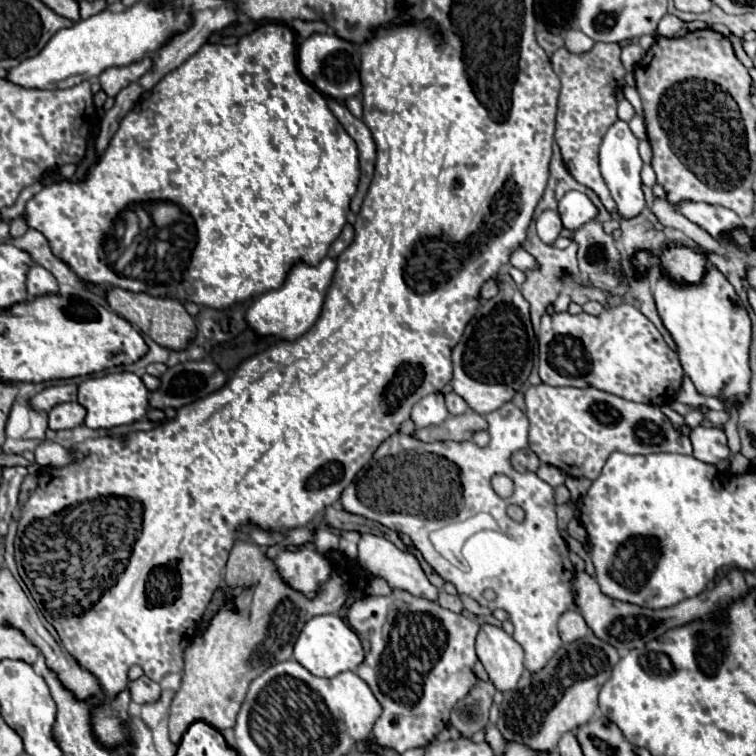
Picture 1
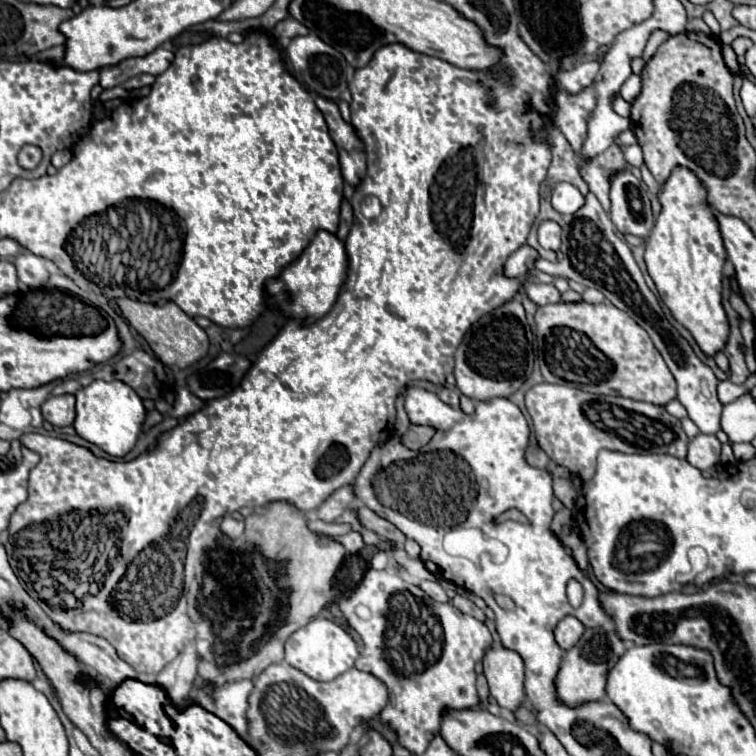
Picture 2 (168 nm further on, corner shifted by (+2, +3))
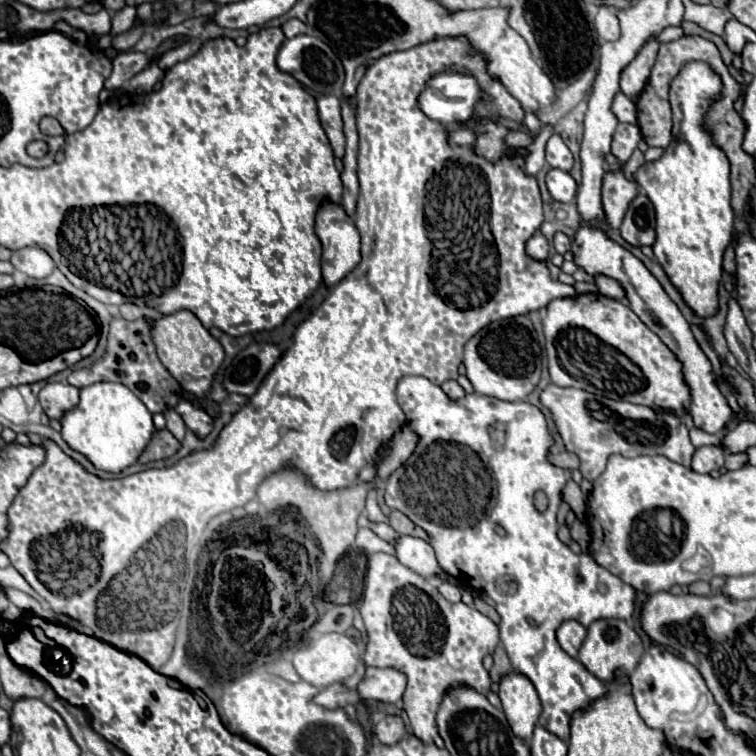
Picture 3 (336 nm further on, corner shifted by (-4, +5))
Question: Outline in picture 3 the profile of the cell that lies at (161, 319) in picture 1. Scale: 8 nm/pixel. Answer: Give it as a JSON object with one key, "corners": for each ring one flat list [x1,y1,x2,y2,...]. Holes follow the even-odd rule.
{"corners":[[179,310,175,314,167,314,161,318,149,318,151,324,151,338,157,348,157,356,163,362,163,366,171,372,171,376,191,394,203,398,205,392,211,386,211,378,221,366,225,354,221,344,209,334,209,330,197,320,197,316,189,310],[205,356,211,356,211,364,207,366,203,362]]}

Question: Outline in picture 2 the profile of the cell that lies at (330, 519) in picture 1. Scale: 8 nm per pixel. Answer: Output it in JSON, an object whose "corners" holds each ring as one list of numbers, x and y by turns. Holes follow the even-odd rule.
{"corners":[[359,506,357,512,359,512,359,518,361,518,361,522,363,522,365,528,369,528,369,530,373,530,375,534,387,538,389,542,397,542,397,544,401,544,401,542,407,540,405,534,403,534,401,530,397,530,397,526,393,526,389,520,381,518,379,514,375,514,371,508,367,508,367,506]]}

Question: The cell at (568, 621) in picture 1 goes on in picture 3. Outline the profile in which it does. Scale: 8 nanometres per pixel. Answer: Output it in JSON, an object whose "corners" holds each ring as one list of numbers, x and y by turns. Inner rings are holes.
{"corners":[[567,620,557,630,557,640,559,640,561,648,573,658,577,658,577,652,581,648,585,636,587,636,587,628,583,624,579,624,577,620]]}

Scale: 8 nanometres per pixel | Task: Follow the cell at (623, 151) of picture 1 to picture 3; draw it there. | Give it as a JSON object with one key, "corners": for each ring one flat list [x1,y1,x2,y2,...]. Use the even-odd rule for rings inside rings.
{"corners":[[639,192,623,218,621,224,621,236,633,246,645,246,653,244,655,240,655,208,651,200,645,196,645,192]]}

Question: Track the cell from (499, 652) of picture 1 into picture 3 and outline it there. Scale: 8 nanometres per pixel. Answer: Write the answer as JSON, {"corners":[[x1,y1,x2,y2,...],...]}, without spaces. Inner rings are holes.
{"corners":[[517,672,505,674,499,682,499,698,515,736,529,742,541,714,541,702,531,680]]}

